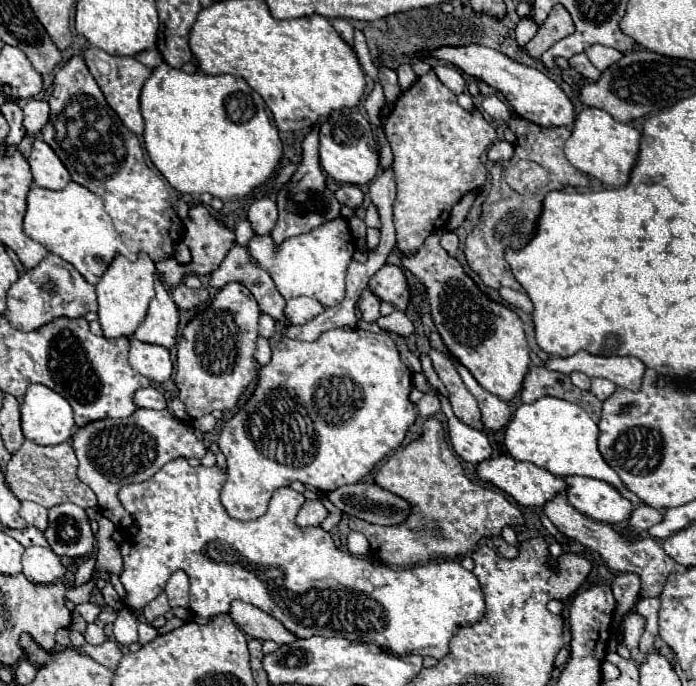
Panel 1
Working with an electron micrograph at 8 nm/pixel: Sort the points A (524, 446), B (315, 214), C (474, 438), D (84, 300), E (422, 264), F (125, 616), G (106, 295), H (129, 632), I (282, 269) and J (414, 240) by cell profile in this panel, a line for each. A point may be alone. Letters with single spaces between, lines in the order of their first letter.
A
B
C
D
E
F H
G
I
J

